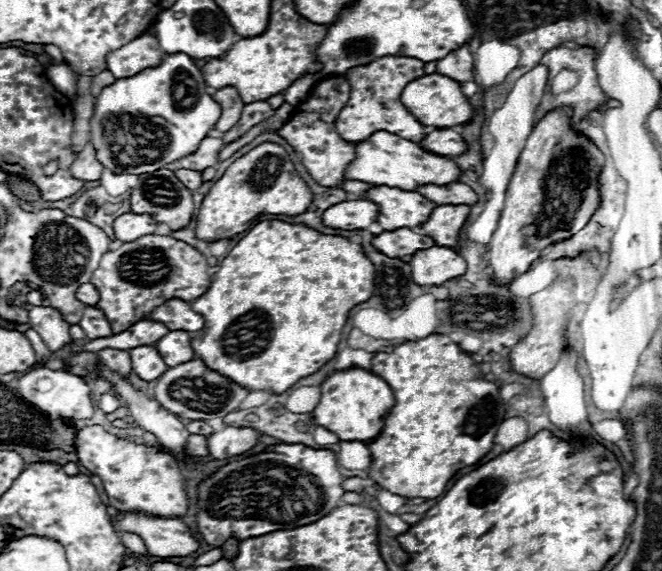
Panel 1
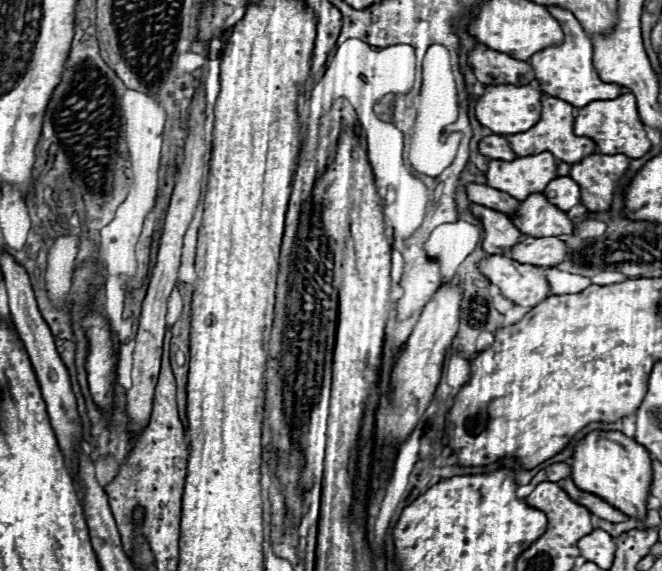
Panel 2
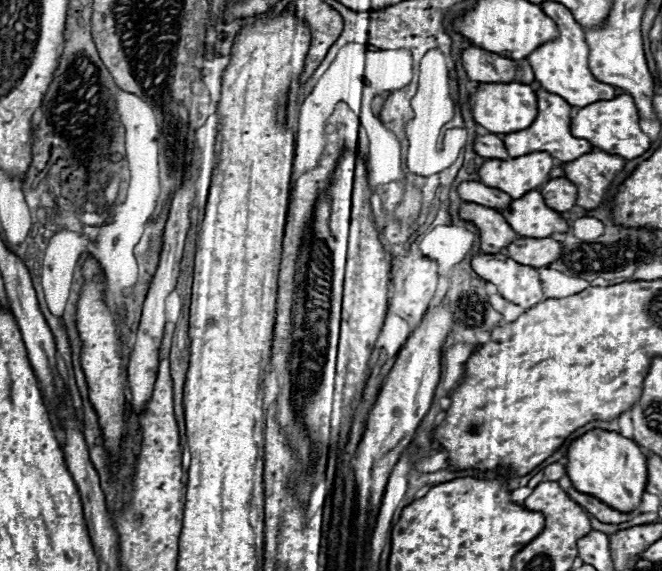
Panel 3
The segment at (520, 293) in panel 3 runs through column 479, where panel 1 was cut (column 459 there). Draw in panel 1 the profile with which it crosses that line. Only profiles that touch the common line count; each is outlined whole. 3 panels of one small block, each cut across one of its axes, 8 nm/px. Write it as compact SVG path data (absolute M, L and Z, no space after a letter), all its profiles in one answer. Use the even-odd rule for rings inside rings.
M448 246L418 250L408 264L412 268L412 280L420 286L438 286L466 270L466 260Z

